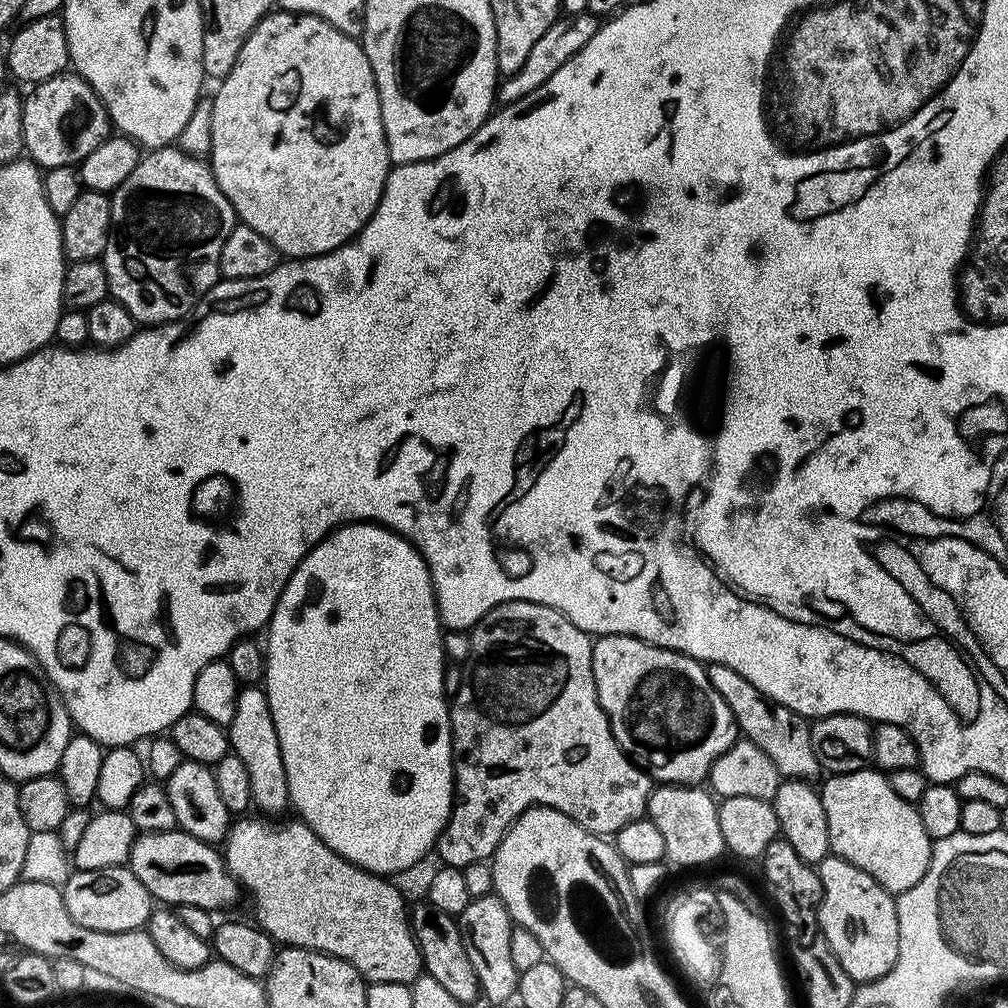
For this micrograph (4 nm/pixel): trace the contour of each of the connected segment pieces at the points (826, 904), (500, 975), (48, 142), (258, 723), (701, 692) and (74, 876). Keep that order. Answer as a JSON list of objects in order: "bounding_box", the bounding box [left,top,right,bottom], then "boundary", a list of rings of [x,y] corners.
[{"bounding_box":[819,854,898,985],"boundary":[[[829,854],[819,861],[824,896],[820,900],[819,931],[834,958],[857,985],[882,978],[898,958],[898,914],[893,893],[888,892],[866,870],[858,870],[841,856]]]},{"bounding_box":[458,894,518,1004],"boundary":[[[489,894],[473,898],[466,906],[466,910],[462,910],[462,914],[458,918],[458,927],[460,941],[464,943],[466,950],[466,958],[470,958],[470,966],[474,968],[474,974],[480,983],[480,996],[488,999],[492,1004],[504,1004],[508,999],[511,1001],[516,994],[516,977],[518,975],[514,970],[514,961],[510,959],[510,934],[514,927],[514,921],[499,896]]]},{"bounding_box":[23,70,110,169],"boundary":[[[65,70],[54,78],[46,78],[46,82],[35,85],[29,92],[32,93],[23,97],[24,152],[41,169],[79,165],[90,150],[98,150],[100,143],[108,139],[110,121],[100,95],[75,71]]]},{"bounding_box":[226,687,289,814],"boundary":[[[241,687],[238,702],[234,710],[234,718],[226,726],[231,751],[242,762],[246,762],[246,770],[250,773],[250,790],[253,805],[261,813],[276,814],[289,807],[288,783],[286,782],[286,766],[282,762],[282,746],[278,746],[278,730],[274,730],[274,718],[270,714],[270,702],[263,687]]]},{"bounding_box":[592,636,738,785],"boundary":[[[601,636],[592,646],[592,669],[598,699],[608,715],[618,746],[660,784],[699,785],[709,779],[714,762],[738,739],[736,719],[722,694],[710,686],[705,665],[683,652],[647,644],[637,636]]]},{"bounding_box":[62,866,154,932],"boundary":[[[127,866],[118,868],[103,868],[102,870],[73,871],[68,881],[62,886],[66,910],[70,910],[70,918],[90,930],[102,930],[103,932],[134,932],[143,929],[154,911],[152,895],[138,882],[132,869]]]}]

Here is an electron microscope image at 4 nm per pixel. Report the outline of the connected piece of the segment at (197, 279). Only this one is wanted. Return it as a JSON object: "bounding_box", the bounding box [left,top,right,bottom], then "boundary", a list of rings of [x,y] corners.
{"bounding_box":[102,146,238,326],"boundary":[[[179,146],[153,148],[141,155],[134,174],[118,186],[112,197],[112,235],[102,257],[111,299],[118,301],[140,326],[170,324],[185,319],[200,299],[221,279],[220,255],[238,217],[222,192],[207,159],[192,156]]]}

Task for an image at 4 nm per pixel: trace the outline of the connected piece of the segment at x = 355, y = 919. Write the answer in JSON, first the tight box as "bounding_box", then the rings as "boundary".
{"bounding_box":[222,816,422,984],"boundary":[[[251,816],[237,819],[240,821],[229,827],[222,844],[222,855],[236,883],[252,899],[258,927],[270,934],[277,945],[309,948],[312,952],[325,952],[327,956],[346,961],[368,984],[415,984],[422,974],[420,948],[412,931],[409,909],[404,909],[404,896],[392,885],[393,881],[334,854],[334,850],[330,850],[330,846],[326,846],[326,842],[322,842],[322,838],[299,818],[275,824],[272,821],[275,819]]]}

